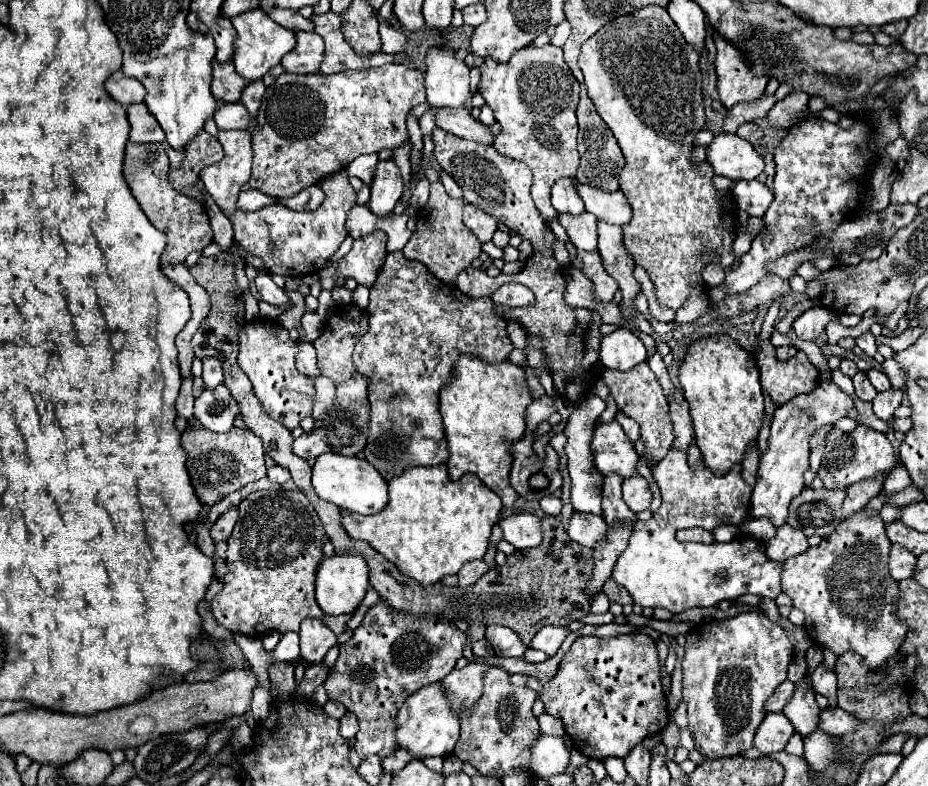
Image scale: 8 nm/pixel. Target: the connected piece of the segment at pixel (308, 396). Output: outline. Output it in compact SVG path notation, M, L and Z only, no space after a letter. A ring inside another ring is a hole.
M251 321L239 333L239 367L253 383L253 393L259 399L261 407L271 415L275 421L285 425L287 429L299 427L299 423L311 415L315 403L315 379L303 375L295 367L295 355L299 351L297 341L289 339L287 335L279 335L285 329L277 321ZM287 351L287 359L281 359Z

